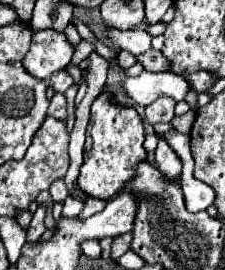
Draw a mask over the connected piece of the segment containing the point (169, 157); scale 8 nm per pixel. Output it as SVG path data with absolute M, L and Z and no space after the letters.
M159 140L159 146L155 150L155 162L165 176L175 178L181 174L181 160L165 140Z

